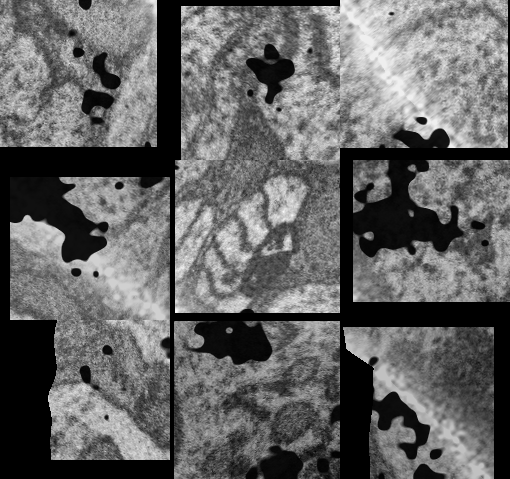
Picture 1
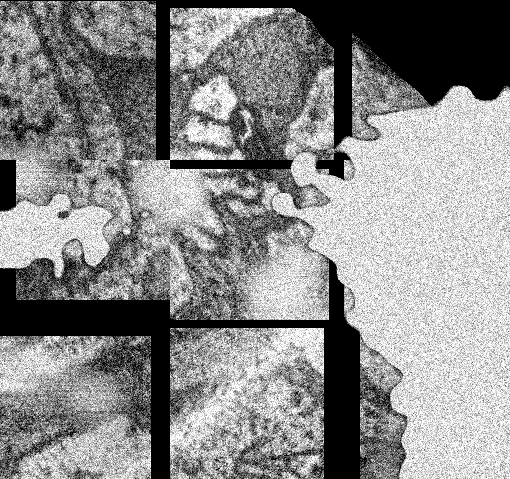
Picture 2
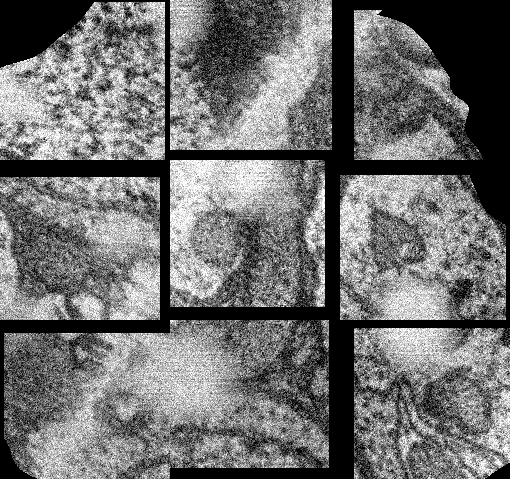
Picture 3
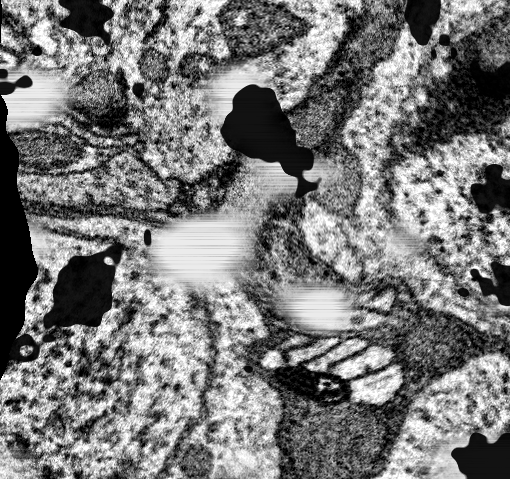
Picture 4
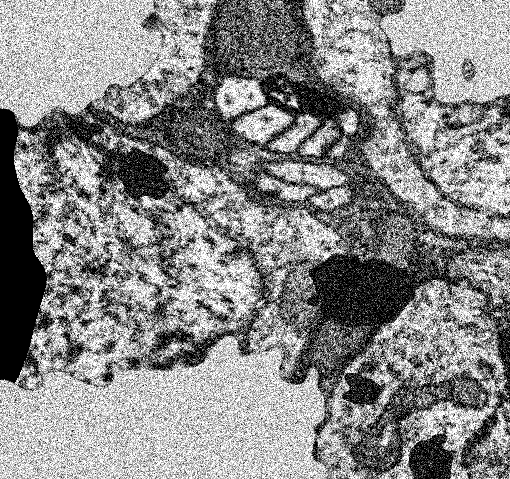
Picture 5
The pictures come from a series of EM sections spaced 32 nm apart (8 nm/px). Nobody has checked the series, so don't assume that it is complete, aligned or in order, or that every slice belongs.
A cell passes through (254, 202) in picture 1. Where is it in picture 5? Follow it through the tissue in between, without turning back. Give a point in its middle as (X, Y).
(259, 126)

